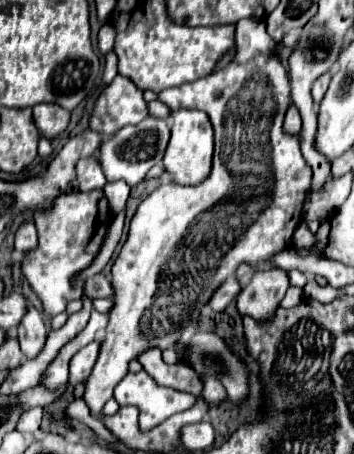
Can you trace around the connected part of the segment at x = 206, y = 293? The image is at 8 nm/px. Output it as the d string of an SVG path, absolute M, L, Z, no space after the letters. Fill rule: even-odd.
M244 18L242 22L234 24L234 28L236 28L236 36L234 36L236 46L234 46L234 58L228 66L218 68L214 74L208 74L202 80L168 88L158 94L158 100L164 102L170 110L196 108L208 114L216 132L212 170L206 182L200 182L198 186L178 186L176 182L160 184L150 196L146 196L140 202L130 222L128 238L118 258L112 264L114 306L108 312L110 320L106 326L106 336L100 342L100 354L92 368L90 378L86 380L86 390L82 396L92 416L98 416L102 412L102 406L112 398L114 386L128 374L130 360L138 358L148 348L160 348L160 350L174 348L180 342L184 324L186 322L194 324L194 320L200 314L198 308L210 300L210 296L214 294L214 288L218 288L228 276L232 276L236 268L244 262L254 266L254 270L258 272L272 268L270 258L276 256L280 250L286 250L292 240L290 220L294 220L296 224L302 220L302 204L310 192L312 168L302 158L298 136L284 134L282 130L282 120L290 100L288 72L280 62L278 44L272 42L270 34L266 34L264 20ZM260 74L262 78L266 78L266 82L270 82L270 94L274 94L274 100L268 100L264 106L262 106L262 96L266 94L264 90L268 86L262 86Z

